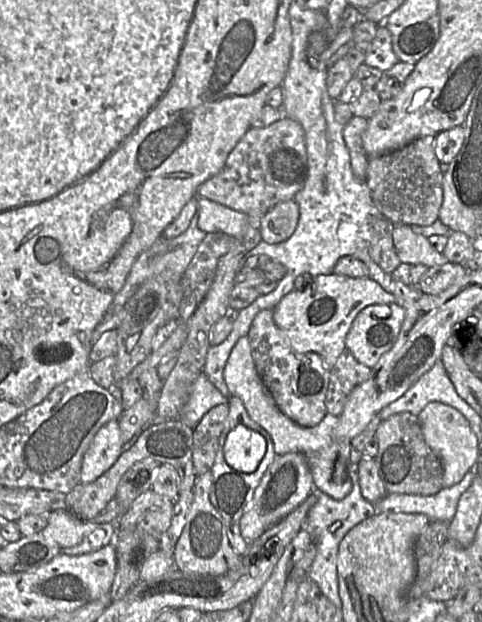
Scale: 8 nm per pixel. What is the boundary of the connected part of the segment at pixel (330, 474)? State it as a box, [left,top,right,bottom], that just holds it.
[223,336,352,500]

